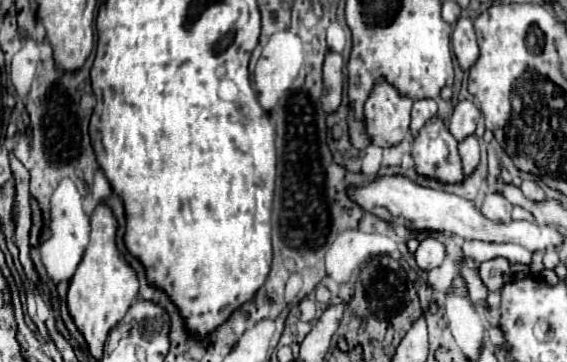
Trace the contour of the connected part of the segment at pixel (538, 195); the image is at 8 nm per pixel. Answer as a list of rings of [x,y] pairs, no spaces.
[[[522,181],[520,189],[526,195],[526,199],[530,199],[530,201],[544,201],[544,191],[540,189],[540,185],[536,181]]]

